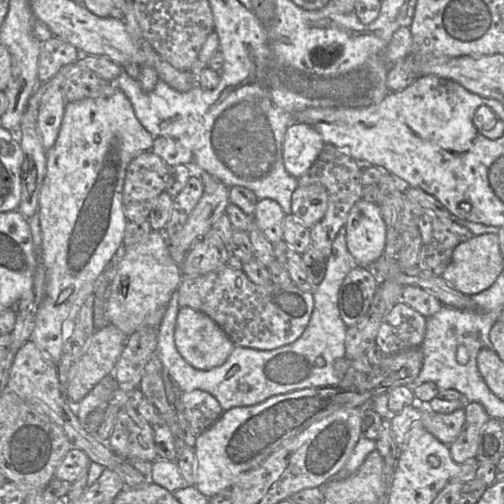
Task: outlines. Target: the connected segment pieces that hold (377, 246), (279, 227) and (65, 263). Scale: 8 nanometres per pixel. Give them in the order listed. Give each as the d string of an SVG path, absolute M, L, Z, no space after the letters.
M358 200L349 211L345 228L347 248L356 265L368 267L384 254L387 229L376 203Z
M258 199L253 220L272 244L283 239L284 217L282 207L275 200Z
M119 89L109 97L86 98L67 103L57 140L46 152L46 174L42 183L38 213L41 228L41 250L38 258L45 267L46 295L38 306L35 329L30 337L49 358L58 364L65 336L94 284L123 245L127 219L122 208L122 191L126 170L139 154L150 151L154 136L137 119L133 106Z

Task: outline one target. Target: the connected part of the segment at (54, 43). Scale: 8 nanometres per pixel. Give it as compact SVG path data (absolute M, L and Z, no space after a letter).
M57 37L44 42L38 61L39 83L50 80L62 67L74 63L82 54L75 46Z

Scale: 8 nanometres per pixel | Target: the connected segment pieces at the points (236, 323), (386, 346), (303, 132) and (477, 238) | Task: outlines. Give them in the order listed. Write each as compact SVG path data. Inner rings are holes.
M225 266L219 270L198 276L183 276L177 289L179 307L190 307L213 319L237 346L257 350L273 350L296 341L305 331L313 308L312 292L305 292L295 284L280 286L275 283L258 285L242 270Z
M399 302L384 317L376 336L376 345L384 355L420 347L426 322L427 318L422 314L406 303Z
M292 123L283 141L283 161L286 171L299 178L315 162L325 142L321 134L306 123Z
M485 233L474 235L471 239L457 245L441 277L463 294L475 295L492 286L502 271L503 259L499 237L494 233Z

